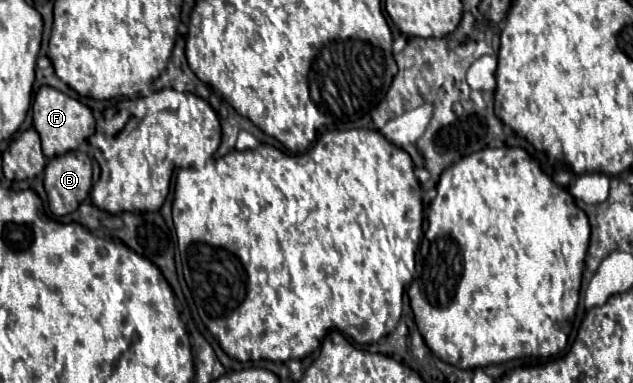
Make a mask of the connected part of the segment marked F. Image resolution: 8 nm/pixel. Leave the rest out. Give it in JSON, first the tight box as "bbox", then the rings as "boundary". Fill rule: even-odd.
{"bbox":[32,85,94,159],"boundary":[[[42,85],[38,89],[34,105],[32,105],[32,115],[34,115],[34,129],[40,133],[42,151],[48,159],[78,149],[78,145],[94,133],[92,111],[86,105],[82,105],[80,101],[72,99],[70,95],[58,91],[54,87],[48,87],[48,85]]]}

